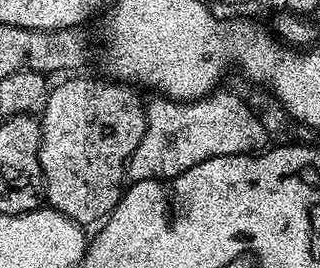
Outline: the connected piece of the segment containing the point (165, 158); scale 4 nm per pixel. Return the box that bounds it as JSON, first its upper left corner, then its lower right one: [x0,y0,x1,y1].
[126,89,268,183]

